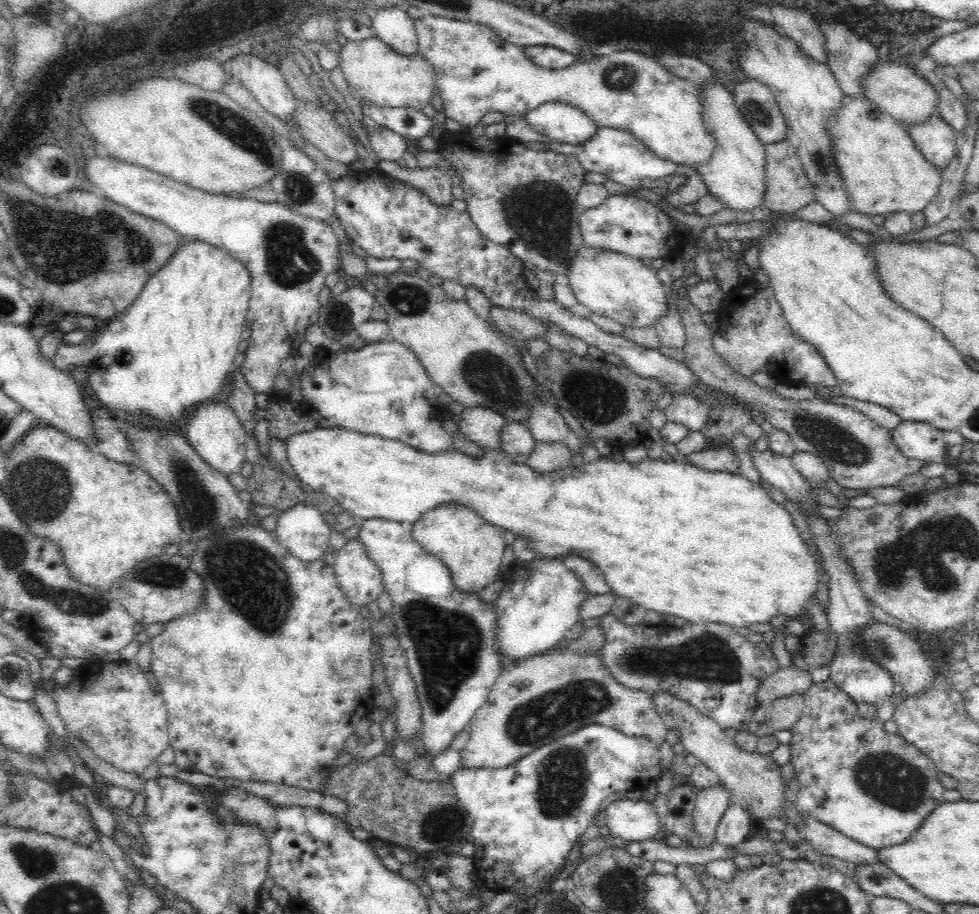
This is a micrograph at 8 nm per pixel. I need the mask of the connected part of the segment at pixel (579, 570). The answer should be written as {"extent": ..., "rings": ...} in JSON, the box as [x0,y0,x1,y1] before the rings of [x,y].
{"extent":[563,553,611,594],"rings":[[[568,553],[563,556],[563,563],[572,572],[580,577],[580,581],[584,583],[584,587],[590,591],[590,594],[606,594],[611,592],[611,588],[606,584],[604,573],[588,559],[576,555],[576,553]]]}

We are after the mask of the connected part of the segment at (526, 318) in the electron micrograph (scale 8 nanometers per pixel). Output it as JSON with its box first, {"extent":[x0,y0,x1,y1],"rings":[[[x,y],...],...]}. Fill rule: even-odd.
{"extent":[490,305,561,342],"rings":[[[494,305],[490,308],[490,320],[501,329],[502,333],[521,342],[530,338],[544,339],[546,332],[561,331],[550,322],[533,318],[522,310],[504,309]]]}

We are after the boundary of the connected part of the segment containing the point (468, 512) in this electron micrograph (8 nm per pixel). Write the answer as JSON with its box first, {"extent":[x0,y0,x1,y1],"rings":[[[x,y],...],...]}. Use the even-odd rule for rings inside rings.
{"extent":[411,503,506,593],"rings":[[[446,503],[420,516],[411,525],[411,535],[426,551],[440,558],[451,570],[454,585],[465,593],[477,593],[494,581],[499,572],[502,553],[506,547],[501,530],[485,522],[474,509],[462,503]]]}

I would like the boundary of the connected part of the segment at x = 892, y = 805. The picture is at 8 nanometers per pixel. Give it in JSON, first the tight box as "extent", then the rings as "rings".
{"extent":[789,679,945,850],"rings":[[[829,679],[813,683],[802,696],[805,700],[802,718],[798,719],[794,726],[792,726],[792,729],[790,729],[792,740],[789,742],[791,747],[790,763],[794,767],[794,780],[798,781],[800,786],[798,798],[796,799],[796,808],[809,816],[817,818],[820,822],[830,825],[833,829],[844,834],[844,836],[852,838],[853,841],[860,842],[864,846],[869,846],[876,850],[884,848],[884,846],[894,846],[894,844],[906,842],[918,830],[918,826],[924,822],[924,818],[927,818],[928,814],[944,801],[945,789],[939,781],[939,771],[934,763],[924,754],[921,754],[920,750],[917,750],[912,744],[904,741],[899,735],[886,732],[884,724],[877,718],[860,717],[857,711],[858,704]]]}

